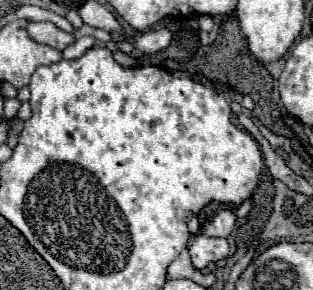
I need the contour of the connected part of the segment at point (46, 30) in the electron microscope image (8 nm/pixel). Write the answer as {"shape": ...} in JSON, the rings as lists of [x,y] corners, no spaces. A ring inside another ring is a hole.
{"shape":[[[28,22],[28,36],[36,40],[38,44],[52,46],[56,50],[64,50],[74,42],[74,36],[68,32],[62,32],[52,22]]]}

